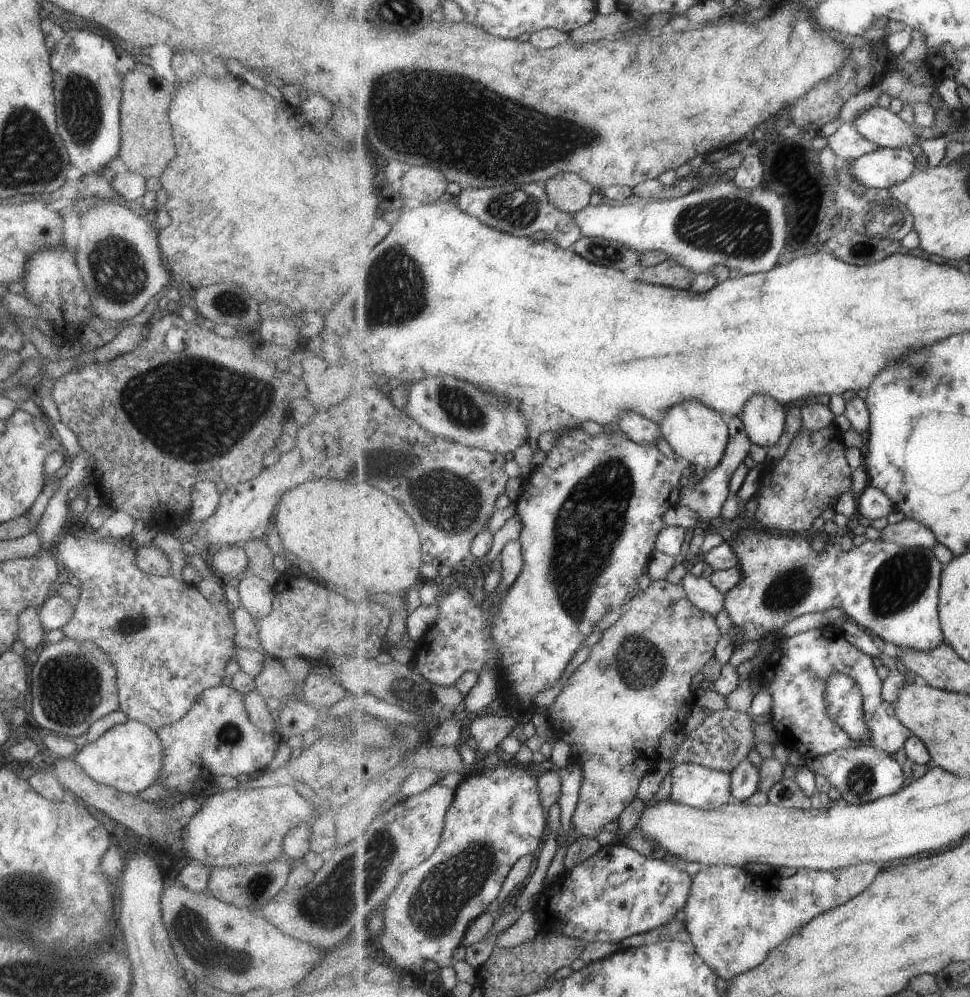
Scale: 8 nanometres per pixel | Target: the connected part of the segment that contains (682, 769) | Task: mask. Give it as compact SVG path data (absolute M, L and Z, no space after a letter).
M681 763L670 772L673 778L671 800L675 804L685 804L701 810L715 810L733 800L732 772L715 770L697 763Z

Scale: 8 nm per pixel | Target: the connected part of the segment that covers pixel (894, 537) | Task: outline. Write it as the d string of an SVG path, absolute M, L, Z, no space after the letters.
M904 518L898 523L888 524L881 531L881 540L888 540L906 547L933 548L937 544L937 536L931 528L919 524L916 520Z

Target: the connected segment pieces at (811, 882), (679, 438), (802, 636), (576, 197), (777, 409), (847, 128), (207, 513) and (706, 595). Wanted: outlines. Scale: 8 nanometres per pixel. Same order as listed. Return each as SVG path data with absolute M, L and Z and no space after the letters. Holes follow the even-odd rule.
M860 862L835 870L801 868L791 877L780 877L773 868L753 872L741 866L711 865L695 876L690 898L685 905L686 927L699 956L720 978L735 976L757 968L767 956L791 938L815 916L837 908L875 880L885 867L881 863Z
M695 400L681 402L681 404L675 404L665 414L660 426L663 430L663 436L665 436L664 439L674 452L693 464L699 475L706 475L721 464L730 441L730 426L728 425L728 417L717 410L713 410L701 402L695 402Z
M824 626L809 629L783 638L770 656L763 662L759 676L773 692L773 710L771 723L783 740L783 744L796 751L806 760L816 759L836 750L856 746L872 746L895 754L906 745L913 732L899 720L897 707L883 698L883 680L877 674L871 655L853 646L840 630ZM840 672L853 678L863 694L863 718L868 731L864 738L851 738L842 733L837 720L825 709L824 691L827 680Z
M559 173L545 183L548 198L553 206L567 213L583 210L597 189L575 173Z
M767 394L751 396L751 400L745 402L740 417L749 438L759 446L774 446L785 432L785 408Z
M853 122L842 123L838 129L828 138L827 145L835 155L843 159L854 161L864 154L879 150L880 146L865 138Z
M202 480L192 486L191 508L187 515L187 521L206 521L217 508L220 493L216 490L216 483Z
M687 572L680 583L683 588L686 588L691 602L694 602L695 606L703 612L717 616L721 610L725 609L725 595L715 588L708 577L700 578Z

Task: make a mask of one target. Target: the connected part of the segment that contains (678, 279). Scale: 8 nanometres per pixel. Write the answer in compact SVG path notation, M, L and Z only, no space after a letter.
M667 259L658 265L646 267L637 279L645 284L669 286L677 290L690 290L697 275L693 270Z

